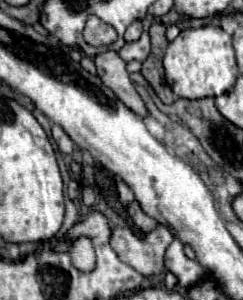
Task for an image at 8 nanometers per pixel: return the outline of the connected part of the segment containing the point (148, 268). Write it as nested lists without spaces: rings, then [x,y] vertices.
[[[158,224],[152,232],[142,234],[130,226],[116,226],[110,234],[110,246],[118,258],[144,276],[164,270],[164,250],[174,240],[168,226]]]

